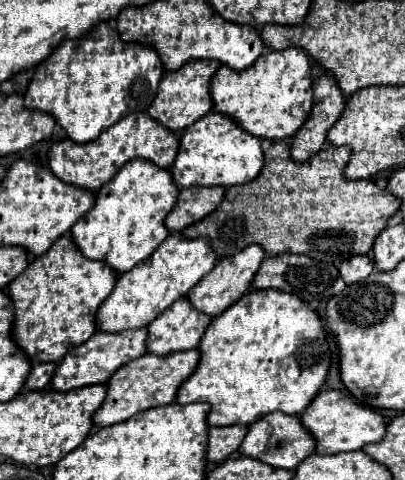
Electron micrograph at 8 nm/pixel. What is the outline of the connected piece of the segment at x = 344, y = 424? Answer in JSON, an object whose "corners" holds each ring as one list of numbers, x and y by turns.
{"corners":[[324,389,320,391,310,407,302,413,304,427,316,437,316,453,342,453,342,451,356,451,368,443,380,441,386,435,386,419,378,411,354,401,348,393,338,389]]}

